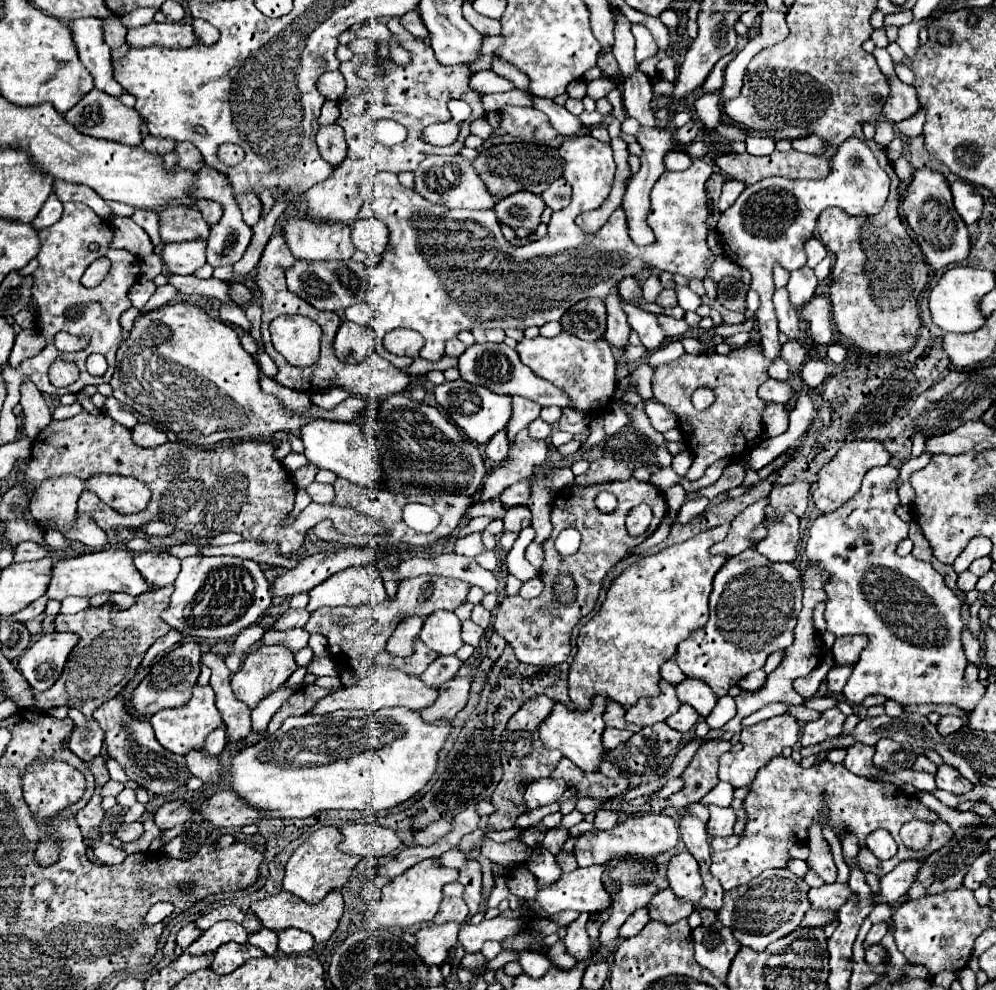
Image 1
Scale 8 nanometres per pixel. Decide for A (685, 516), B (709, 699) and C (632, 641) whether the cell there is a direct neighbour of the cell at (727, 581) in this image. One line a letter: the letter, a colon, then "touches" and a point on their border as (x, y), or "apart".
A: apart
B: touches (705, 683)
C: touches (708, 609)

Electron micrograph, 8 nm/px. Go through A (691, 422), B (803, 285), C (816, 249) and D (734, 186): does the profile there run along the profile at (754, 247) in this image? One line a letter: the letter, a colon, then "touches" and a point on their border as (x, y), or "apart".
A: touches (763, 351)
B: touches (798, 268)
C: touches (805, 250)
D: touches (735, 200)

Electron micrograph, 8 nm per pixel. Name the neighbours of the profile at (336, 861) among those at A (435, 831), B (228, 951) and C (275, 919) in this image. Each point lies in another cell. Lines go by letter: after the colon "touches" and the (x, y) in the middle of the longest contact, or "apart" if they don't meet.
A: apart
B: apart
C: touches (305, 901)

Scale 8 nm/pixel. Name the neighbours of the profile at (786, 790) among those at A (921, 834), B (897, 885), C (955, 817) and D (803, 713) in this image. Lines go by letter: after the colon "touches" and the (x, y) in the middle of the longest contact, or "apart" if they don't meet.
A: touches (910, 847)
B: touches (914, 858)
C: touches (934, 812)
D: apart

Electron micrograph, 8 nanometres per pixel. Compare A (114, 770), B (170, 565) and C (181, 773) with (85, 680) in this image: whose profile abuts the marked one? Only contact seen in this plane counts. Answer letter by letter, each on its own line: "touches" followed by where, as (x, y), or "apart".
A: apart
B: touches (163, 586)
C: touches (104, 703)

